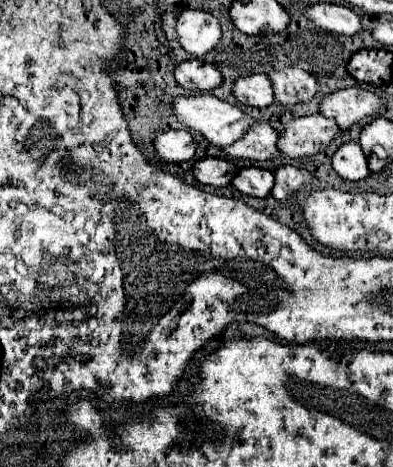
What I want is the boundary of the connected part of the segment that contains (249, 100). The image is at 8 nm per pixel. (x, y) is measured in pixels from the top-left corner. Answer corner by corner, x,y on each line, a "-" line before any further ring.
248,75
248,77
236,79
234,95
240,103
258,107
258,109
270,107
276,101
268,75

